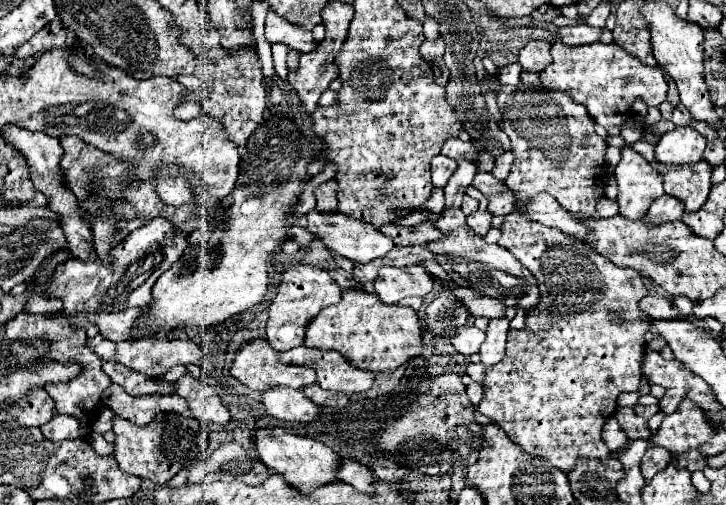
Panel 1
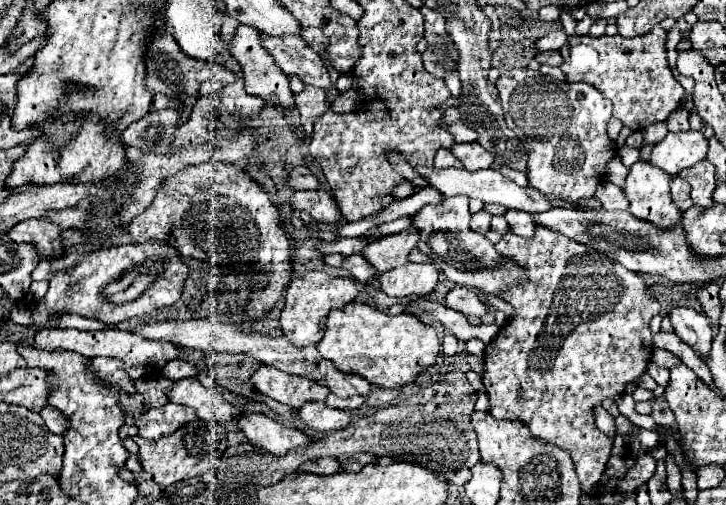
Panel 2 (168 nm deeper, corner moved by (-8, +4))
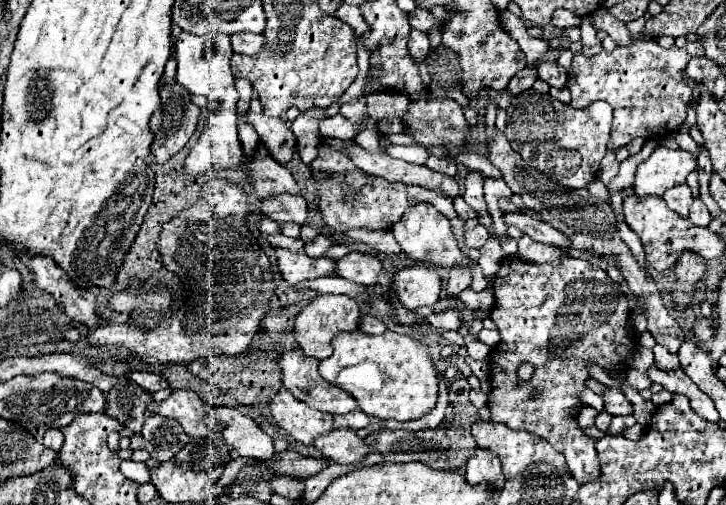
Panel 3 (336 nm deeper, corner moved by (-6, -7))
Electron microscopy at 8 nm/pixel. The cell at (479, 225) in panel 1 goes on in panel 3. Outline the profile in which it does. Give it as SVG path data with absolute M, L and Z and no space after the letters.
M477 225L471 231L465 231L465 243L467 243L467 247L479 249L479 247L485 245L487 239L489 239L489 233L487 233L487 229L483 225Z

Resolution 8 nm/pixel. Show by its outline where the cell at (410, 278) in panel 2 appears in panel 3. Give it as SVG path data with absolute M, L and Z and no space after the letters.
M421 265L405 267L395 275L395 291L399 291L399 301L407 309L419 309L423 305L433 305L441 295L439 275Z

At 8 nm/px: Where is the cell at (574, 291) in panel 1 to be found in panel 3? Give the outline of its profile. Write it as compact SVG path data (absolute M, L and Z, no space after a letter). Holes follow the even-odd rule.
M507 257L493 279L493 293L495 307L491 319L495 321L503 343L493 347L487 359L493 385L493 399L489 401L491 421L503 423L513 431L529 431L551 443L565 455L571 475L581 485L597 479L599 459L595 441L583 435L569 411L571 407L581 405L577 393L585 387L585 379L589 377L587 361L599 363L603 369L617 365L627 367L631 363L637 341L629 325L631 311L627 297L603 269L573 257L563 257L559 267ZM525 361L535 365L529 383L523 383L517 377L517 369ZM531 391L539 391L541 397L529 399Z

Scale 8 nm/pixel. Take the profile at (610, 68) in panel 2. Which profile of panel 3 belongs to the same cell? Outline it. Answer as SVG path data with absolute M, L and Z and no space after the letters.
M643 17L626 23L627 29L634 34L632 41L625 47L617 47L607 53L601 51L595 57L585 57L577 53L573 57L573 69L569 73L567 89L573 95L571 107L583 109L591 101L607 101L613 107L613 127L611 139L607 143L609 151L625 147L635 137L661 139L673 133L687 117L687 103L693 97L691 87L687 85L685 67L691 57L703 57L703 43L687 43L683 49L671 47L663 49L655 39L642 35Z

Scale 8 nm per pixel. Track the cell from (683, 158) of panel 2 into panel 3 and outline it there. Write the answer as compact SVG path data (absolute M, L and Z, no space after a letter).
M657 147L649 159L645 159L637 171L633 181L635 197L663 195L667 189L685 181L685 177L697 167L697 161L691 153L683 149Z

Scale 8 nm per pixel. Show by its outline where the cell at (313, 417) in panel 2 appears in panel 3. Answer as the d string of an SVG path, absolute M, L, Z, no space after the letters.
M335 429L331 435L321 435L315 441L315 447L333 463L351 465L361 461L371 453L365 441L351 429Z

